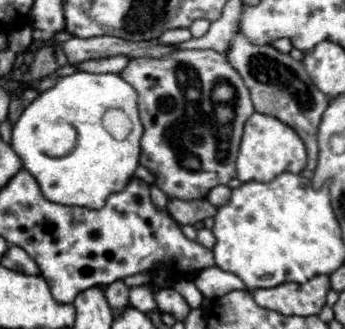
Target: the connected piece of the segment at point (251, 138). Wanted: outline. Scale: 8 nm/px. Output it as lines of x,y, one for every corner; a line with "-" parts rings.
254,112
246,124
244,124
244,136
236,160
238,178
242,182
258,180
258,182
270,182
280,172
296,172
300,174
306,166
306,148
300,136
284,122
276,120
274,116
266,116
260,112

